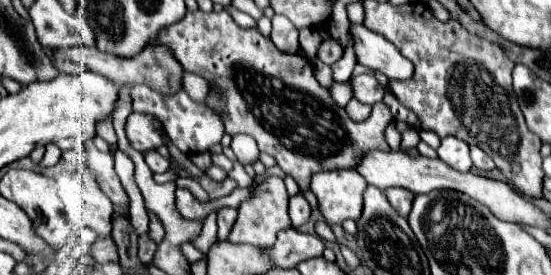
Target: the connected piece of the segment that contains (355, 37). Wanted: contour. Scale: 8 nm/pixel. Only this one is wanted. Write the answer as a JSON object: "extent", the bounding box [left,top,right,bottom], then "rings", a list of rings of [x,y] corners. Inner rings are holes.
{"extent":[350,25,412,79],"rings":[[[350,25],[352,47],[356,55],[356,63],[384,73],[388,79],[410,79],[412,77],[412,63],[402,57],[402,53],[382,35],[366,29],[364,25]]]}

